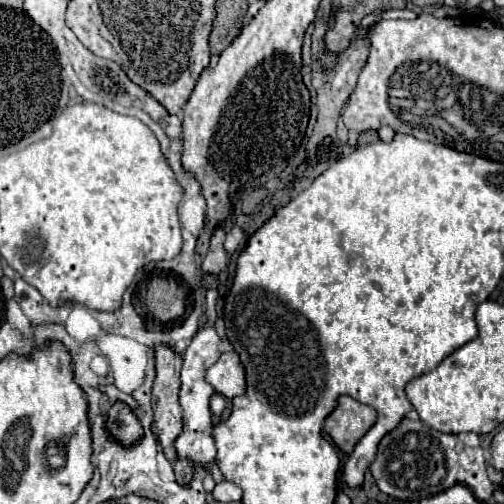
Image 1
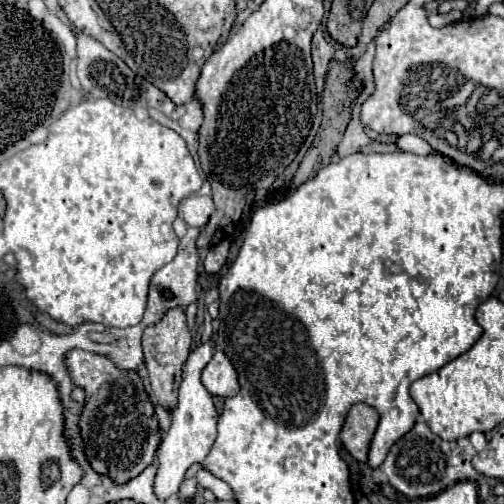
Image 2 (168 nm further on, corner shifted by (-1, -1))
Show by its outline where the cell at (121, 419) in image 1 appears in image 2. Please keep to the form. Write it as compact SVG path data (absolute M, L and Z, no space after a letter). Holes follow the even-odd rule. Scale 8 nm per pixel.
M76 349L68 353L68 369L74 385L84 387L88 395L80 415L88 461L102 475L112 475L116 483L136 477L154 461L152 455L158 447L158 421L154 417L154 407L142 387L140 375L134 371L116 369L108 357Z

